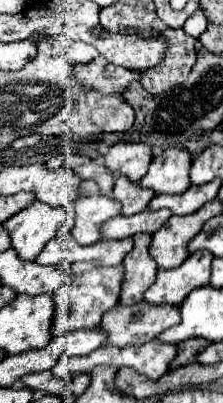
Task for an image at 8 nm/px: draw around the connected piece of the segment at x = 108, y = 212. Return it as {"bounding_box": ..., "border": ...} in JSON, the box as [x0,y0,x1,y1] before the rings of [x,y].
{"bounding_box":[71,181,119,245],"border":[[[91,181],[87,187],[75,199],[75,225],[71,233],[79,245],[99,241],[99,227],[119,215],[119,205],[111,197],[101,195]]]}

